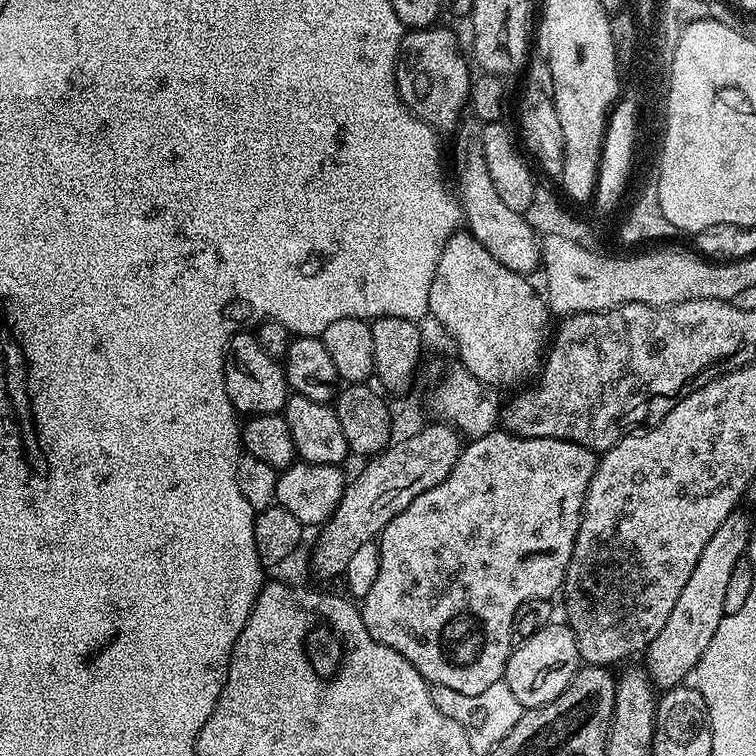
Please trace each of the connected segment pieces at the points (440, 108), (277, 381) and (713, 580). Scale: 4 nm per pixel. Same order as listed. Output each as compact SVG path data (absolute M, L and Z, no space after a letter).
M433 26L430 28L418 28L405 31L398 58L396 59L396 89L403 100L404 105L412 111L419 120L425 122L437 133L455 133L466 109L470 104L470 93L472 90L473 73L468 73L468 64L460 53L460 44L456 36L448 28Z
M248 330L237 331L235 336L228 339L228 348L224 351L224 389L230 402L236 407L237 413L245 417L283 413L284 403L288 401L290 395L288 380L284 377L281 361L266 350L262 350L262 346L258 346L255 335Z
M737 510L730 513L722 526L718 526L714 538L706 542L706 550L702 550L702 558L698 558L698 566L694 566L690 582L686 582L678 603L674 605L674 610L670 610L670 618L666 618L666 626L658 630L658 638L654 638L643 653L642 664L652 679L653 688L667 690L681 687L687 681L684 679L695 673L702 654L706 654L706 646L710 646L710 638L714 638L718 630L718 622L722 622L725 616L726 584L738 562L745 559L753 530L754 524L748 521L747 514Z

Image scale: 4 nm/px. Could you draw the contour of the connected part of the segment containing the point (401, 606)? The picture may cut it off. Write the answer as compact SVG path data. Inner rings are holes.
M495 430L484 437L469 439L460 449L460 457L442 482L438 486L430 486L402 514L394 518L380 532L378 543L380 546L380 561L378 562L378 578L374 586L370 586L370 594L362 597L359 605L362 622L366 622L366 630L370 630L370 638L382 642L382 646L390 646L390 650L398 650L418 674L427 680L429 685L447 686L449 690L458 690L458 694L482 694L482 690L490 690L490 686L501 683L504 679L508 655L514 647L514 633L512 623L514 614L522 602L530 598L547 600L555 597L561 591L564 575L574 550L574 542L578 538L580 520L584 516L584 499L590 486L590 478L596 469L598 456L591 448L583 448L569 440L558 438L526 438L514 436L507 430Z

